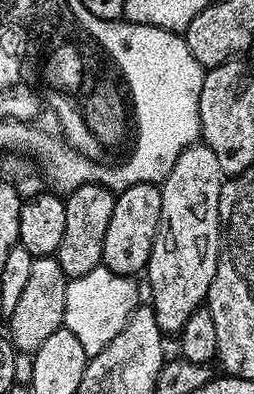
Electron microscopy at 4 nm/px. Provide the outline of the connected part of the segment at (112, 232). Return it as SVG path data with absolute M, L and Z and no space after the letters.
M136 183L115 198L115 209L107 225L107 237L103 237L101 262L120 275L137 277L149 265L151 249L161 224L161 188L156 183Z

